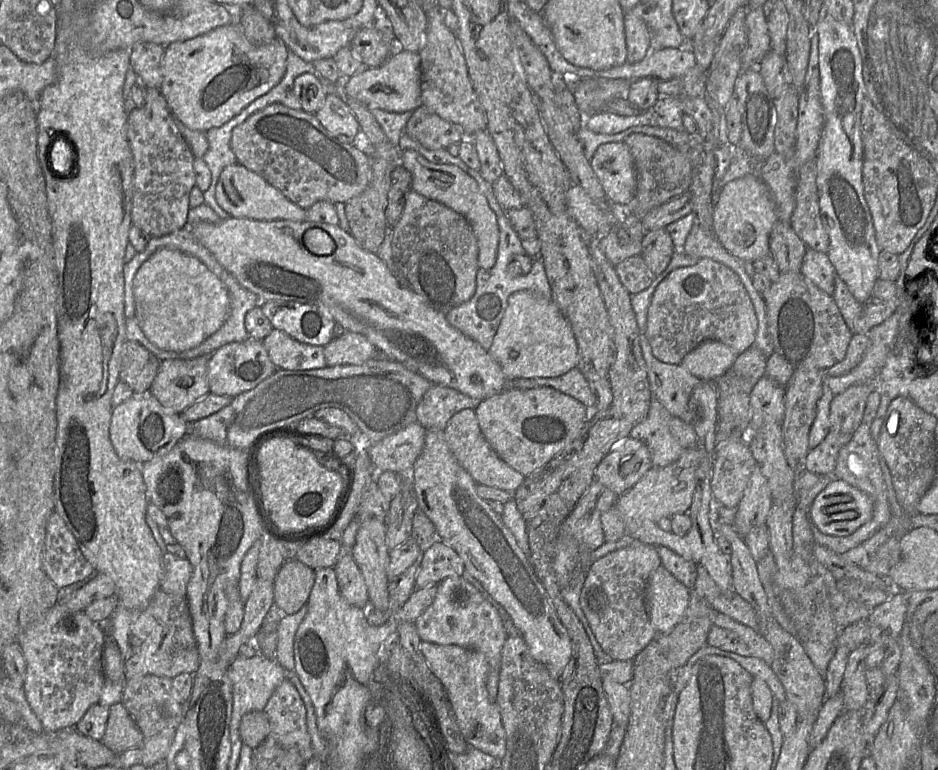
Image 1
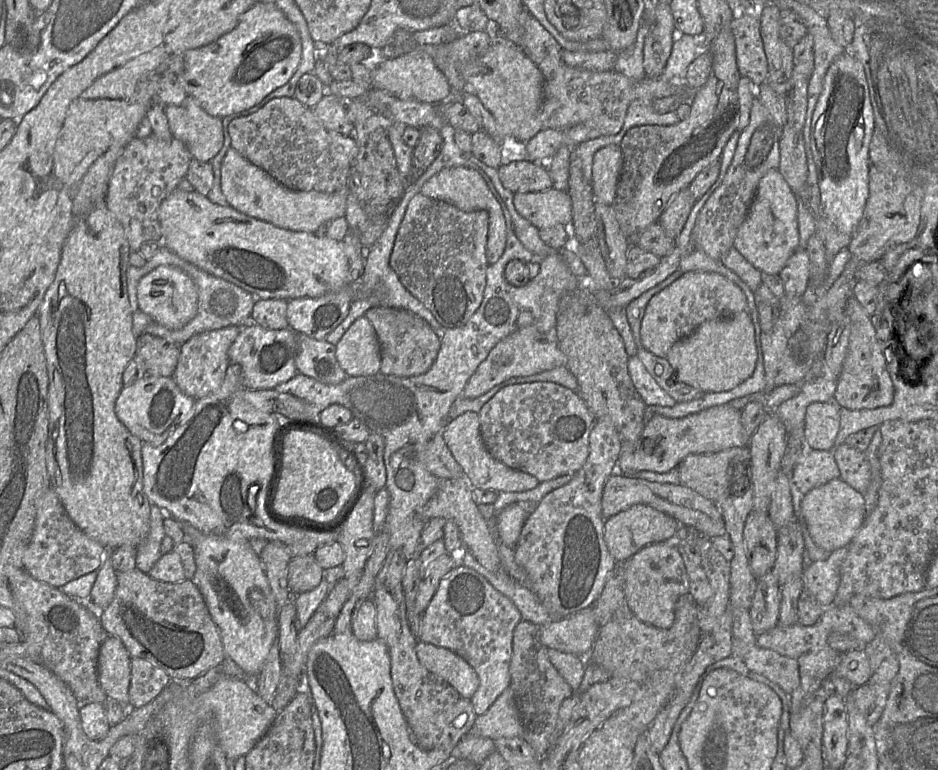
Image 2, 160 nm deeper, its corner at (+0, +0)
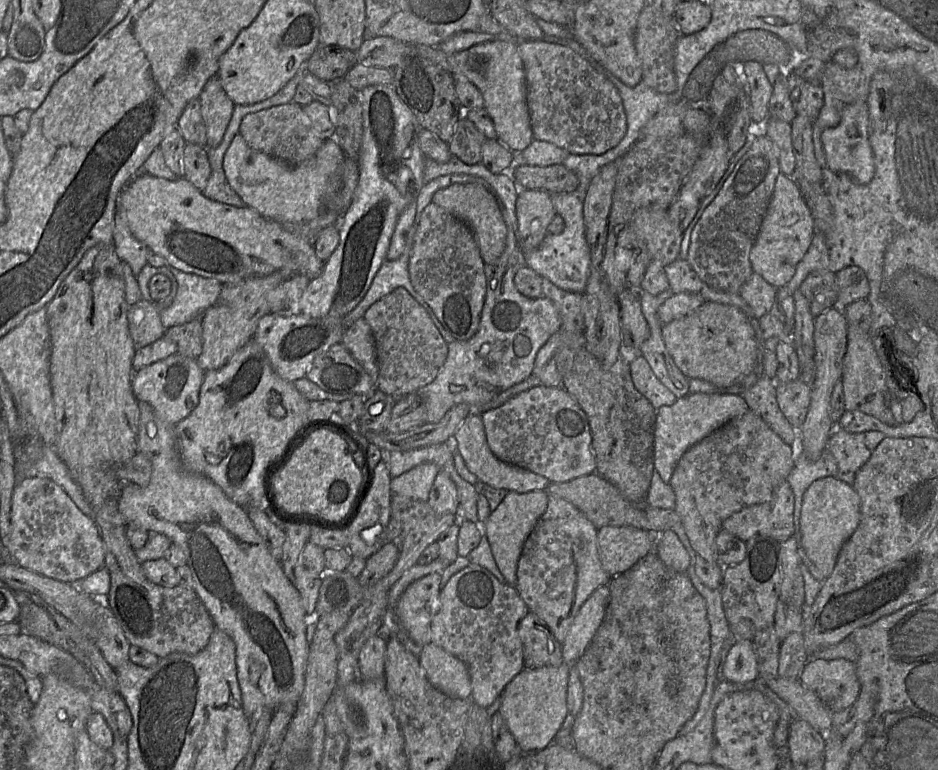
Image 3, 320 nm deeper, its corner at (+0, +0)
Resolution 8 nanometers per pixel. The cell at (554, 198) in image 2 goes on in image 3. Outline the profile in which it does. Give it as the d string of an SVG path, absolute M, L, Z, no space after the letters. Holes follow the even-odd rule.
M519 189L516 203L517 230L514 233L523 252L541 245L556 215L549 192Z

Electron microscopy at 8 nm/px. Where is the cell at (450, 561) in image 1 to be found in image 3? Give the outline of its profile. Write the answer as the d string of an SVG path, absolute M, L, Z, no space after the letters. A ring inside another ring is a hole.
M430 573L411 583L395 607L397 620L419 646L431 642L431 622L439 605L441 574Z

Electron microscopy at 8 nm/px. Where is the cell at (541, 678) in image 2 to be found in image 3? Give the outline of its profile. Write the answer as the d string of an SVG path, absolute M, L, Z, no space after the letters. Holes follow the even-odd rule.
M528 612L519 622L518 635L523 646L525 668L558 667L564 662L562 659L561 644L557 642L550 630L534 613Z

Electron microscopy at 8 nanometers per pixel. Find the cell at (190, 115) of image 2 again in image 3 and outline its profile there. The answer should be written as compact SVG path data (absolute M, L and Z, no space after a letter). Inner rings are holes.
M218 76L212 77L203 87L198 100L206 127L206 148L217 146L223 138L235 104L227 96Z

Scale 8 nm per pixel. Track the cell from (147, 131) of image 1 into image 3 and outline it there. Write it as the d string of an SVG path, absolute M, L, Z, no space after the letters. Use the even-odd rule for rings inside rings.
M116 210L113 244L117 255L129 264L135 276L148 263L148 246L138 240L131 232L125 218Z

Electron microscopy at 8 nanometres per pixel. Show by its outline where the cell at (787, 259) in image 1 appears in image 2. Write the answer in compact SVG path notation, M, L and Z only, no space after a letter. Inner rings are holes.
M799 246L779 273L788 296L802 298L804 295L809 281L809 264L806 249Z

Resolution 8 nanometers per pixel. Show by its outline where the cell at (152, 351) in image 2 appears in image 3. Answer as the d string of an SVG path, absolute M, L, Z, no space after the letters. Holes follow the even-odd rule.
M194 318L186 323L167 328L164 336L175 342L177 353L197 358L203 349L202 318Z

